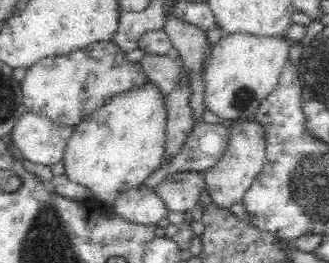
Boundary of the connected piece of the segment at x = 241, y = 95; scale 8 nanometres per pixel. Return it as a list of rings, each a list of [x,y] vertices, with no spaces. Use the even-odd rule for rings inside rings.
[[[224,34],[213,44],[211,60],[203,72],[205,108],[227,125],[241,120],[253,122],[260,104],[273,92],[287,67],[289,48],[293,43],[287,37]]]

